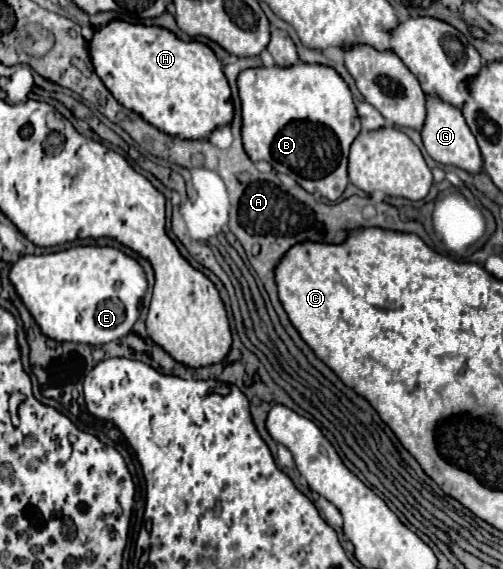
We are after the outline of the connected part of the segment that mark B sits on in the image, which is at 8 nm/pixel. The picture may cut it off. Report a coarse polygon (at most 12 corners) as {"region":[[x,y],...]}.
{"region":[[332,67],[238,77],[242,141],[336,201],[360,133]]}

